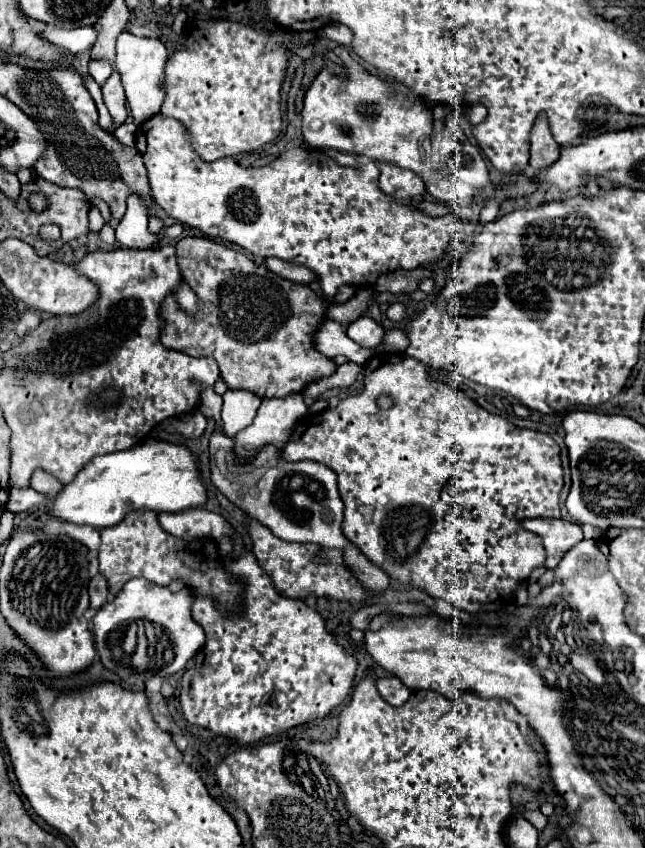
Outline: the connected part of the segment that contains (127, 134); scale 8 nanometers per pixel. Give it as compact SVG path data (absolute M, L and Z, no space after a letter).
M123 123L113 135L127 147L135 147L135 133L137 133L137 125L135 123Z

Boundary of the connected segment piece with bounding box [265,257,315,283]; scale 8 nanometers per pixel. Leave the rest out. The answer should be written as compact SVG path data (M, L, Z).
M265 259L265 267L285 279L291 279L295 283L311 283L315 279L315 275L307 269L307 267L299 267L293 263L285 263L281 259Z

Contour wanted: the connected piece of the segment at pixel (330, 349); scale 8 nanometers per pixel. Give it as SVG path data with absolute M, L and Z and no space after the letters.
M325 319L323 325L317 329L315 347L329 359L333 359L337 355L345 355L347 359L361 363L361 365L365 365L375 355L371 349L359 347L355 341L351 341L345 335L343 327L337 321L331 321L331 319Z

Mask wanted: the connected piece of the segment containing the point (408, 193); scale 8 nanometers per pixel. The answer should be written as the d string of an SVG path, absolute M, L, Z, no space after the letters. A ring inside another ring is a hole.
M387 161L379 163L379 169L381 169L379 187L387 195L409 199L409 197L421 197L425 193L425 181L421 181L421 177L417 177L413 171L389 165Z

